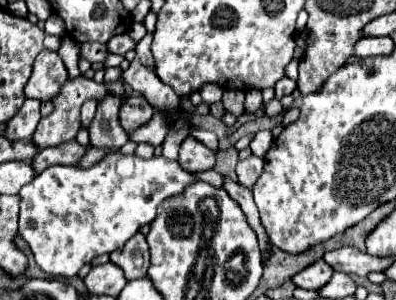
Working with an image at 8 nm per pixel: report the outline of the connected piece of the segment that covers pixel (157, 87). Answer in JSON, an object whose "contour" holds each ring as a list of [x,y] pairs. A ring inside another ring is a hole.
{"contour":[[[147,33],[135,47],[135,59],[129,65],[129,69],[123,73],[125,83],[141,93],[153,107],[167,111],[171,115],[179,115],[179,97],[175,97],[175,91],[169,85],[163,85],[155,73],[155,61],[151,55],[151,41],[153,33]]]}

